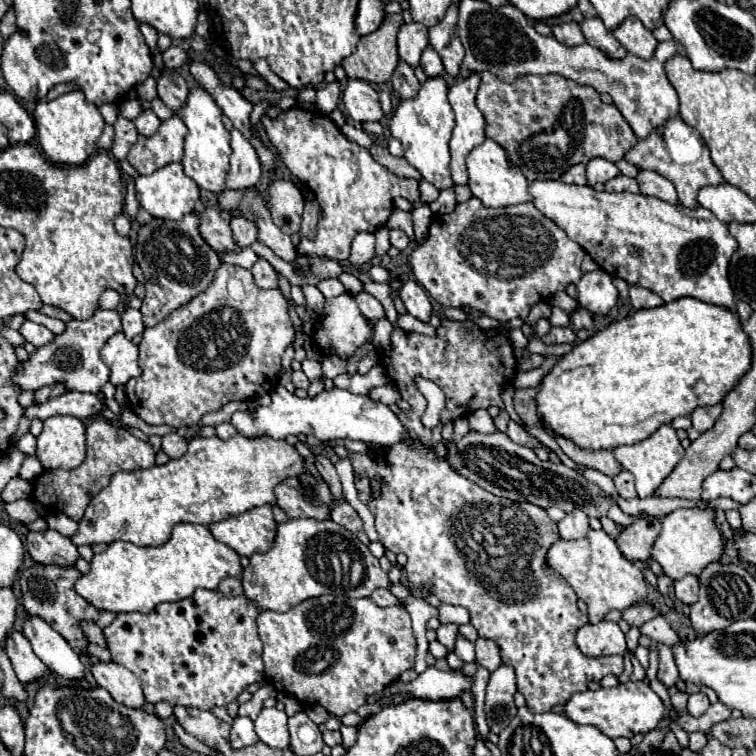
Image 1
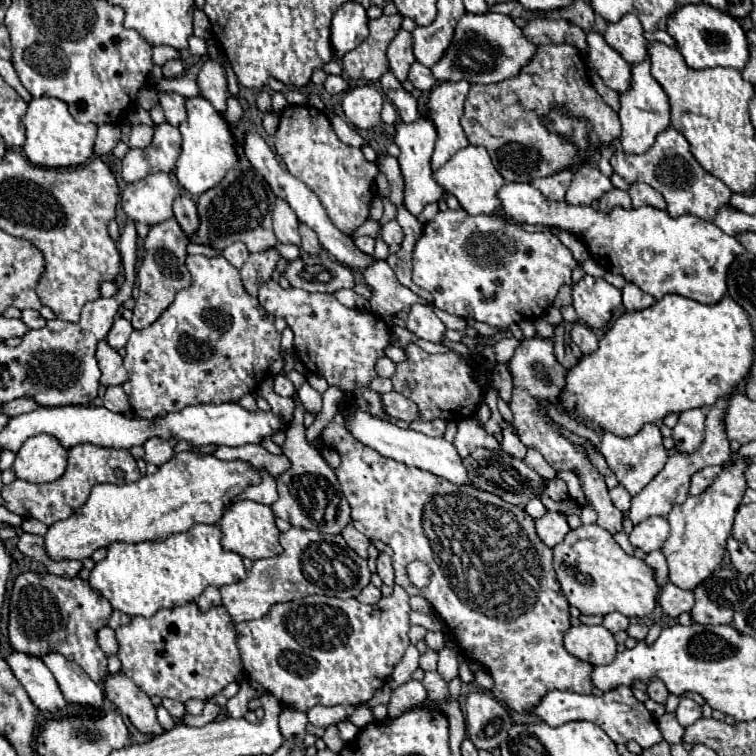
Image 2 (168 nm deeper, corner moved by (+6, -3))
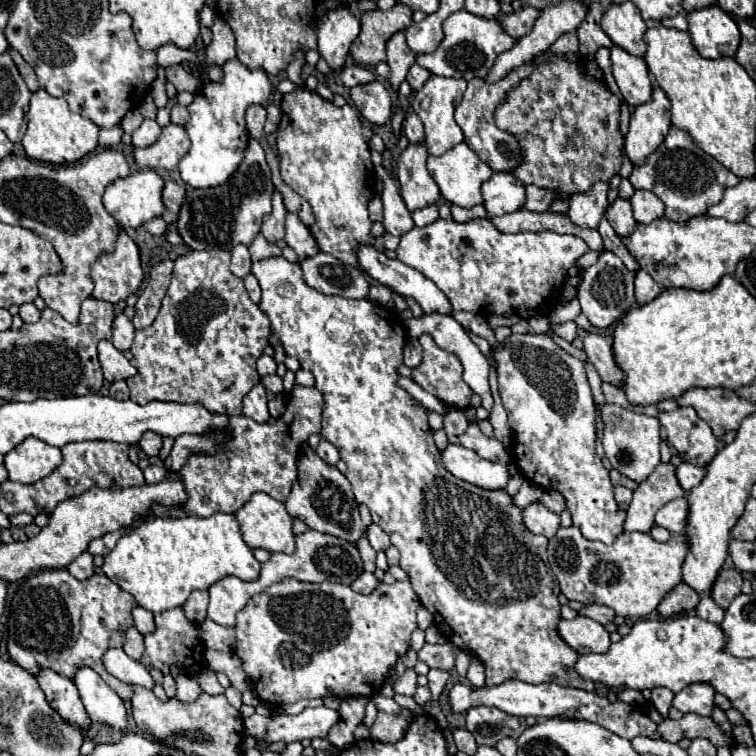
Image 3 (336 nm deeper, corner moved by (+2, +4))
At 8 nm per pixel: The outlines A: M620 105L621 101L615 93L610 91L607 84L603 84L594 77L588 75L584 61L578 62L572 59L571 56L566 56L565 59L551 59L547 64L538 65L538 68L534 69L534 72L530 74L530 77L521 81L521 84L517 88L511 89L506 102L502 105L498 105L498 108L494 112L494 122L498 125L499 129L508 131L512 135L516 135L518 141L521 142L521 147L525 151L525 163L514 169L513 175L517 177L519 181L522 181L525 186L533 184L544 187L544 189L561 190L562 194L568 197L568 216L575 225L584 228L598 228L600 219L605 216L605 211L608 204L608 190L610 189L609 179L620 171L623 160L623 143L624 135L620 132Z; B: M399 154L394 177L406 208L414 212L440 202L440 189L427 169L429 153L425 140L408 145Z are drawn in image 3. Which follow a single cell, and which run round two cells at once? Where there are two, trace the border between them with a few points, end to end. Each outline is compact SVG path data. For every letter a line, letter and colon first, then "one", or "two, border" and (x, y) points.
A: two, border (608, 182), (596, 180), (582, 192), (573, 192), (567, 196)
B: one

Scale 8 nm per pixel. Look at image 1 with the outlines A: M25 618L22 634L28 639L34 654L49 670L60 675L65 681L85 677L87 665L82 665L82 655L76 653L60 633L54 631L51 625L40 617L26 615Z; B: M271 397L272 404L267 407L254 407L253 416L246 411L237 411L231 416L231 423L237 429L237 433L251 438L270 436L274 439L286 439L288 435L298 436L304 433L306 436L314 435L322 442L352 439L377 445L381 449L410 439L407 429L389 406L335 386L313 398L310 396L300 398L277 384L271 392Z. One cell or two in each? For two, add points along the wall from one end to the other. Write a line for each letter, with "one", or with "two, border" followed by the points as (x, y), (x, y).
A: one
B: one

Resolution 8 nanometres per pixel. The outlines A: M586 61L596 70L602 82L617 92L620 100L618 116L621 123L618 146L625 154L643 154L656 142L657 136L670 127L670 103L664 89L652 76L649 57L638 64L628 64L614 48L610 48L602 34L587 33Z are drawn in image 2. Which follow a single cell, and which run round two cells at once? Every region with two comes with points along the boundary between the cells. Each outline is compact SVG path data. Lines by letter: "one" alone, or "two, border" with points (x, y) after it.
A: two, border (632, 65), (630, 68), (630, 87), (619, 94)

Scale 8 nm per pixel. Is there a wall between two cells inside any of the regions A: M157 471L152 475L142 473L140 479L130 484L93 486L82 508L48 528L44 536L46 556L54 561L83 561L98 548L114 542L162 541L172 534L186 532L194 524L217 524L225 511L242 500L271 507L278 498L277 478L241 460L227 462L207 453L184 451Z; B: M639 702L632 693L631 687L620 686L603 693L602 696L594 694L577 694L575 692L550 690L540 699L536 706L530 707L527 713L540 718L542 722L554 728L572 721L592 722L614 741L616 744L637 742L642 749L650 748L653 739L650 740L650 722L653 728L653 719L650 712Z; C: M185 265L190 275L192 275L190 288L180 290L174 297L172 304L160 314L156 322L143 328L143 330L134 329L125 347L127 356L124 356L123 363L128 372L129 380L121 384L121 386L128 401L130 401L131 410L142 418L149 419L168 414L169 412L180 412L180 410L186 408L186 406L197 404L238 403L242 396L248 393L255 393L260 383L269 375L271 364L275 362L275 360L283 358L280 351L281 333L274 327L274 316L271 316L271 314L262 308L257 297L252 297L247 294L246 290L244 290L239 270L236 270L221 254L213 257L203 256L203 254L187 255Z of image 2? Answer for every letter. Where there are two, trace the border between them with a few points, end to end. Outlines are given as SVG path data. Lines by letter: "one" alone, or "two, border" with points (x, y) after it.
A: two, border (257, 469), (259, 481), (257, 483), (249, 483), (230, 499), (224, 505), (224, 511)
B: one
C: one

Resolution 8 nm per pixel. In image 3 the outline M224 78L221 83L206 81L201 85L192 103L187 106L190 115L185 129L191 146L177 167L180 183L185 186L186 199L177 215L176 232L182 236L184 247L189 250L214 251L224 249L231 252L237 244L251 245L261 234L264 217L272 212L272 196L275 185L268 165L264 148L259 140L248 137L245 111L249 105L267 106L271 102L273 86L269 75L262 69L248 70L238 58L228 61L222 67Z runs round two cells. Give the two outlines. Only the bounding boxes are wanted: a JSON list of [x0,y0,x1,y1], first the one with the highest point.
[[177,58,274,188],[176,137,275,252]]

